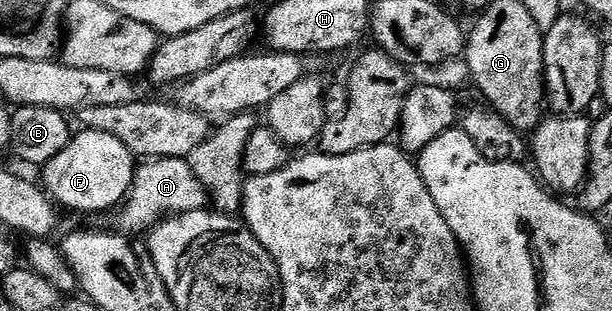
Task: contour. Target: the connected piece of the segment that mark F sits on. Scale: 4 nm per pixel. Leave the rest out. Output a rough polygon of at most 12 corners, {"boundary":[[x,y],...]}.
{"boundary":[[83,128],[41,170],[63,210],[106,213],[130,193],[136,158]]}

